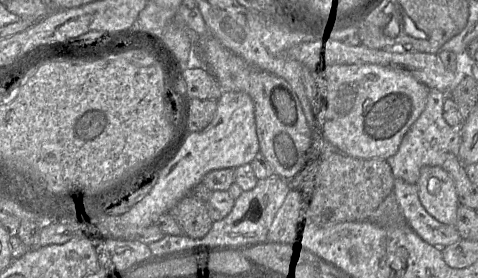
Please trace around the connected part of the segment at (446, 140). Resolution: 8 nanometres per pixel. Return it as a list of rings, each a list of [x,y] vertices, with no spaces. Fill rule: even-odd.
[[[429,90],[423,112],[403,137],[396,154],[386,160],[395,178],[416,184],[422,167],[441,167],[448,158],[459,158],[461,144],[459,129],[449,126],[443,117],[443,104],[446,96],[447,93],[442,91]]]

